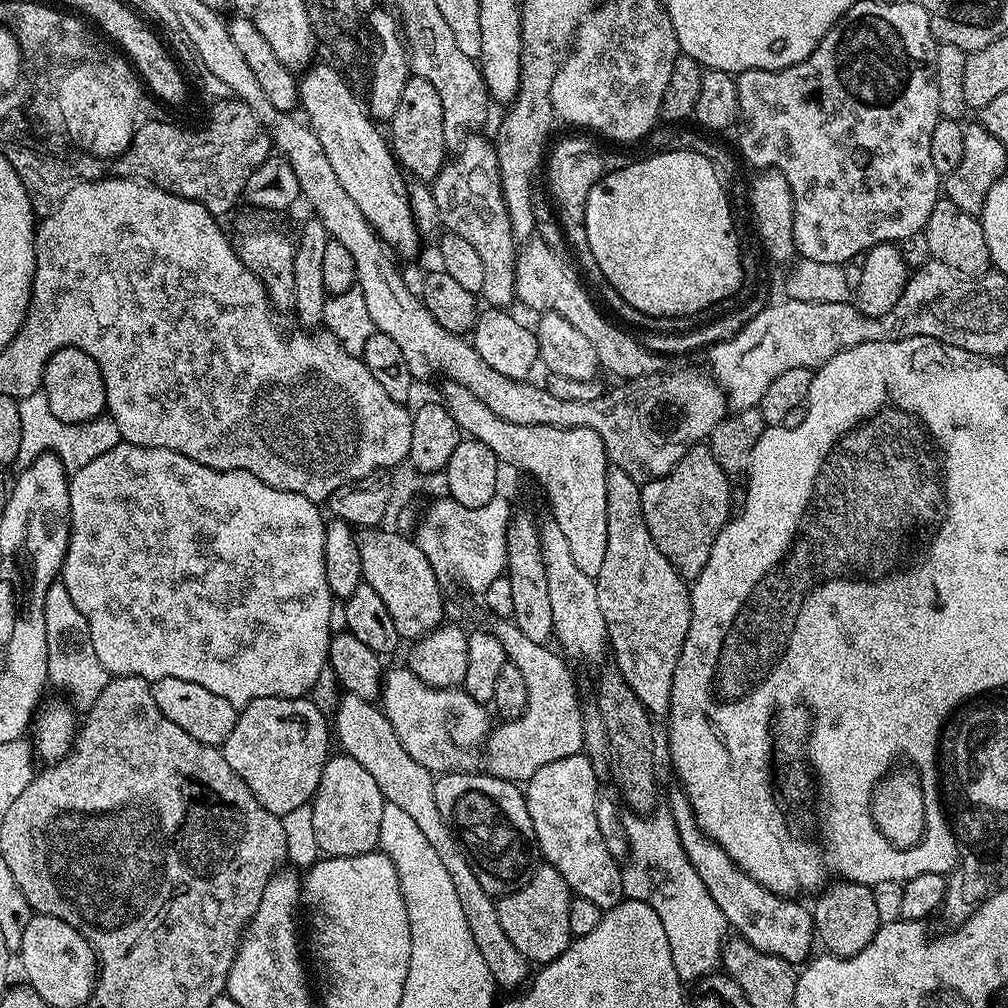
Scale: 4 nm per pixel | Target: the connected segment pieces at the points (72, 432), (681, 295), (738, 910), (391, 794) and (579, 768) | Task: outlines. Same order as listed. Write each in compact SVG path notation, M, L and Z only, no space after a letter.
M38 391L24 396L17 401L19 417L22 423L22 437L16 455L17 463L21 467L32 464L37 457L52 453L59 457L68 471L73 472L86 466L101 454L106 454L114 446L120 444L120 431L111 417L103 416L86 423L64 423L54 414L50 414L50 404L46 402L44 392Z
M664 150L657 156L648 156L645 160L625 163L624 167L609 172L590 190L590 198L586 198L586 238L590 242L590 254L594 254L594 262L598 262L600 276L618 290L618 294L634 310L645 316L689 316L695 312L706 310L727 296L733 296L741 291L744 283L743 268L740 265L740 242L737 239L736 228L733 224L732 206L729 194L720 178L715 174L714 166L702 154L687 151Z
M673 786L668 792L666 807L672 813L674 826L680 835L682 850L686 850L686 858L690 866L698 872L698 878L706 882L706 890L710 890L710 898L718 902L718 910L726 918L729 929L741 936L750 946L758 946L766 954L774 954L783 960L789 960L793 966L800 966L809 959L808 951L814 944L814 925L811 911L807 907L796 904L795 899L775 896L770 890L763 888L749 872L745 872L737 864L736 857L726 854L721 844L708 839L696 821L694 810L688 806L688 799L683 788Z
M344 692L337 699L334 715L334 740L344 747L341 748L343 755L354 758L354 762L359 762L374 777L385 801L398 806L398 810L403 810L417 824L418 830L426 834L426 842L430 842L430 847L438 854L442 866L446 866L462 911L466 913L470 935L478 945L478 954L482 954L497 989L519 989L529 979L530 962L524 957L522 950L518 950L518 946L514 946L514 942L506 938L506 930L502 930L502 922L498 919L496 900L486 890L482 890L482 882L478 882L474 875L472 864L464 855L456 833L452 831L446 818L442 818L438 802L434 802L436 782L433 773L426 766L414 762L414 758L406 752L406 746L398 742L398 734L394 734L394 726L390 726L383 707L377 706L373 701L358 698L358 694Z
M586 755L571 756L570 758L558 758L558 762L549 762L537 770L526 781L523 789L526 810L530 810L530 822L534 822L534 834L536 846L543 863L554 866L562 878L566 878L566 886L575 895L594 902L601 910L607 910L618 906L624 895L624 874L621 865L614 857L610 856L606 845L602 840L601 831L598 830L595 802L598 795L598 779L595 776L594 767Z

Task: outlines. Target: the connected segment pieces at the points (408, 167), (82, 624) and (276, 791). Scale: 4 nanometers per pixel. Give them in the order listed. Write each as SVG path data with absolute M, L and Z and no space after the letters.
M409 75L402 98L398 101L398 110L394 110L394 118L390 121L390 128L392 155L401 169L409 177L416 176L412 178L420 182L436 180L446 163L446 130L442 122L442 98L438 98L438 90L434 90L426 78Z
M61 581L50 586L46 594L46 634L47 634L47 670L48 678L53 687L58 686L69 692L71 703L80 712L92 708L98 695L106 688L111 680L111 673L102 666L95 653L94 642L91 641L89 623L82 612L74 606Z
M254 698L245 708L239 709L234 730L225 738L222 751L226 762L230 762L230 770L250 786L254 798L270 810L270 814L283 818L290 810L298 810L298 806L309 803L318 790L318 782L322 778L322 770L326 766L330 749L330 720L325 709L317 706L315 699L301 698Z

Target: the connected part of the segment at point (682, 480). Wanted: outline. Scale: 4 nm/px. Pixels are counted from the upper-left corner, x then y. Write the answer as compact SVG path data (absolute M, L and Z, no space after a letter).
M701 442L692 445L681 455L674 470L647 481L641 487L642 518L646 518L646 530L650 530L654 546L658 546L662 554L666 554L670 566L674 566L674 570L678 570L678 574L684 577L685 581L691 582L698 574L702 574L702 566L706 566L706 558L710 558L710 550L714 550L718 534L730 519L730 513L733 511L732 488L728 484L731 484L730 477L722 470L722 466L718 466L718 458L714 458L711 447Z

